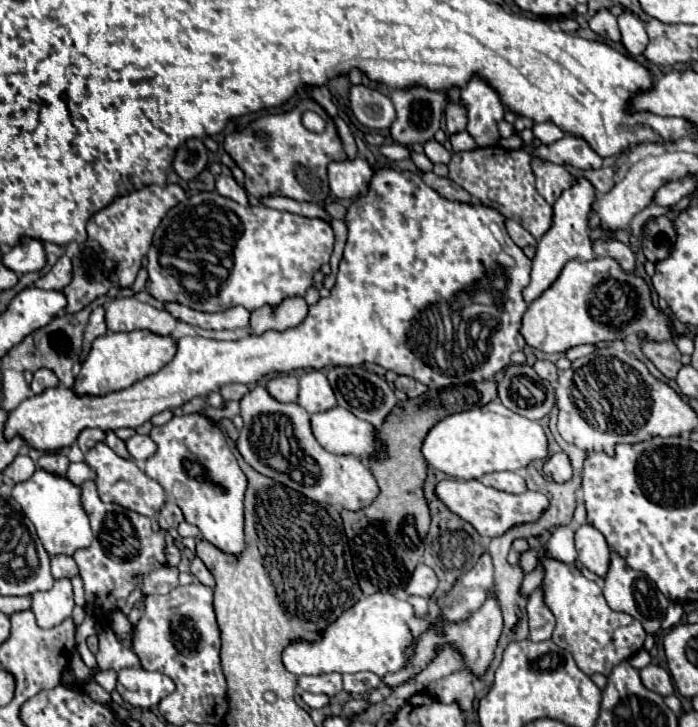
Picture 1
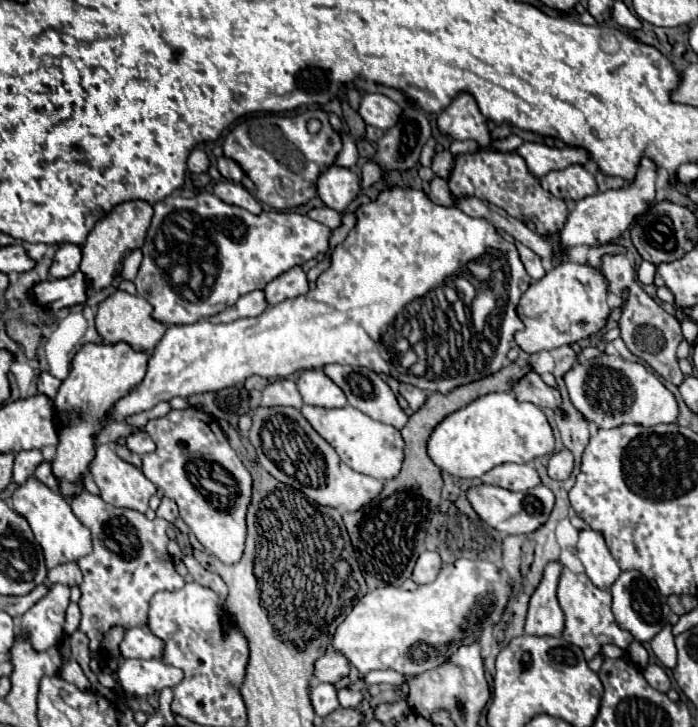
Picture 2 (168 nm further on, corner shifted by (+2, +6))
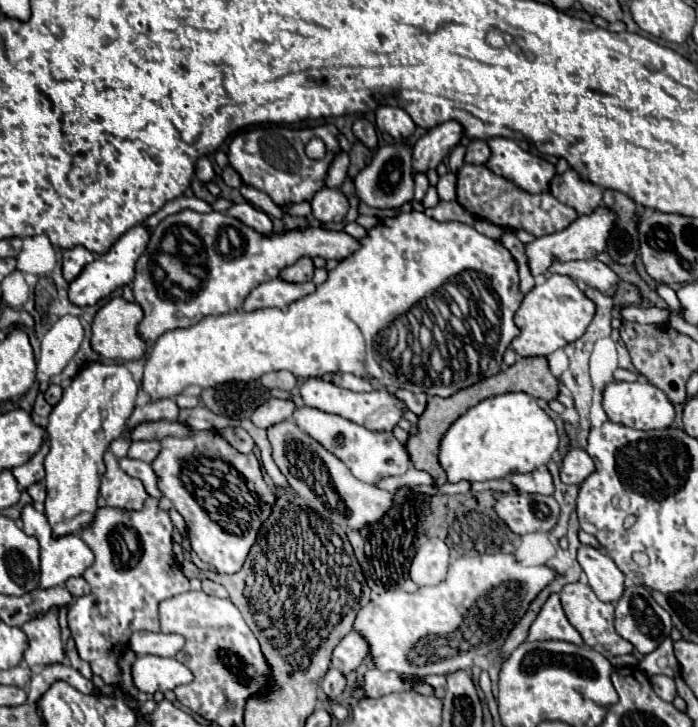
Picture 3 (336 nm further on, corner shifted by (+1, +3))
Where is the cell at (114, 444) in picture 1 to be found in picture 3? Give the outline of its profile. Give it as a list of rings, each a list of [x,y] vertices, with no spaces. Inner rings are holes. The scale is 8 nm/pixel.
[[[120,458],[120,468],[128,474],[128,476],[134,476],[138,480],[144,482],[146,486],[146,492],[152,496],[152,498],[160,498],[160,490],[156,486],[156,474],[154,470],[150,468],[150,464],[142,462],[142,460],[132,460],[132,458]]]

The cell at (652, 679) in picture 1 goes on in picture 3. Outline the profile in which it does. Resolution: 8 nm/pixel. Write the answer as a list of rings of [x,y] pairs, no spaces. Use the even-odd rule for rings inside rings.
[[[650,676],[650,684],[654,688],[654,692],[666,700],[666,702],[672,702],[676,698],[676,686],[674,686],[674,680],[668,678],[668,676]]]

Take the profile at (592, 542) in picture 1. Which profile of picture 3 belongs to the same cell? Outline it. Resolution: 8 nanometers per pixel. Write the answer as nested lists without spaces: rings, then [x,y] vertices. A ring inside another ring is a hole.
[[[580,546],[578,562],[586,572],[590,588],[602,602],[616,602],[624,592],[624,574],[612,558],[594,546]]]

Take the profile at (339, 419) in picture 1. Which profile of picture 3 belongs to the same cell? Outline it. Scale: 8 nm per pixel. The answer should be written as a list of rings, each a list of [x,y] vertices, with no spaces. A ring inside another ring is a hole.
[[[308,406],[296,408],[294,420],[300,428],[304,428],[304,432],[308,432],[314,440],[318,440],[324,448],[328,448],[334,456],[338,456],[350,468],[350,472],[362,482],[378,484],[380,480],[384,480],[388,476],[400,476],[410,468],[406,448],[394,438],[392,432],[368,430],[342,416],[328,414],[328,412],[316,410],[316,408],[308,408]]]

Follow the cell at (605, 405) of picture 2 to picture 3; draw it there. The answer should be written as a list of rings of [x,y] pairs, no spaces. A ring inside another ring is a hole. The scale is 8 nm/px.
[[[612,380],[602,390],[602,408],[608,414],[610,422],[624,424],[630,428],[640,430],[654,430],[654,428],[668,428],[674,420],[674,404],[668,400],[668,396],[650,384],[648,380],[636,380],[636,382],[622,382]]]

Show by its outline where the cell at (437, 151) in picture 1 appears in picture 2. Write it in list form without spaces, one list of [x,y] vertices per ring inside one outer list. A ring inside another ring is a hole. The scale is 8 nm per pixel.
[[[443,151],[443,153],[435,155],[431,169],[433,169],[435,175],[447,179],[447,177],[451,175],[451,165],[453,165],[453,161],[455,161],[455,157],[453,157],[449,151]]]

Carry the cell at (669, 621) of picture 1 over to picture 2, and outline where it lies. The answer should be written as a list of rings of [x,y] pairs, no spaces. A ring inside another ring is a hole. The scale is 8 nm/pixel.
[[[665,625],[661,629],[661,633],[657,633],[651,641],[651,649],[657,655],[657,659],[673,669],[677,665],[677,651],[675,651],[675,643],[673,643],[673,633],[671,633],[671,625]]]

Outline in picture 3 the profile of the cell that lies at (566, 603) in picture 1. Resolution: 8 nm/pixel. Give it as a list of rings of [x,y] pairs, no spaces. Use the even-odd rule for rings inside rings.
[[[572,582],[566,584],[560,592],[560,600],[562,600],[562,608],[566,612],[568,622],[580,632],[580,636],[584,638],[586,646],[594,648],[596,652],[600,652],[602,656],[618,656],[618,654],[630,654],[632,652],[632,644],[628,640],[624,640],[616,630],[614,630],[614,604],[610,602],[602,602],[588,584],[584,582]]]

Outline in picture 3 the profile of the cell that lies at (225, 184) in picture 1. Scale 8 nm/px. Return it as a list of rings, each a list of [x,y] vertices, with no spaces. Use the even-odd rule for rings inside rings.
[[[236,202],[226,210],[226,214],[232,218],[238,218],[240,222],[248,224],[250,228],[256,228],[256,232],[260,232],[260,234],[270,234],[270,230],[272,230],[272,222],[270,222],[268,214],[258,210],[250,202]]]

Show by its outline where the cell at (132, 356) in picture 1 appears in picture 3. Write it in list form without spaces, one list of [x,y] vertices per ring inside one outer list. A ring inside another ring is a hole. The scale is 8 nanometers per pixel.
[[[100,360],[86,362],[80,372],[74,376],[68,388],[64,388],[62,400],[54,406],[52,414],[48,416],[48,444],[50,452],[44,460],[46,468],[46,516],[52,524],[54,536],[62,536],[68,532],[80,532],[84,524],[92,522],[92,516],[98,508],[98,488],[100,488],[100,476],[104,474],[104,462],[102,456],[108,450],[110,442],[120,438],[126,432],[126,420],[134,410],[134,400],[138,396],[138,382],[132,376],[132,372],[124,364],[104,364]]]

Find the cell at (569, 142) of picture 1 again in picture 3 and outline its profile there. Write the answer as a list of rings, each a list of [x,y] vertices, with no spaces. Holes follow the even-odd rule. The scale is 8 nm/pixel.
[[[498,136],[498,138],[488,138],[486,142],[492,150],[492,158],[488,160],[488,168],[492,168],[492,172],[500,172],[500,176],[508,176],[508,180],[524,188],[526,192],[548,190],[548,184],[556,174],[554,164],[522,150],[510,138]]]

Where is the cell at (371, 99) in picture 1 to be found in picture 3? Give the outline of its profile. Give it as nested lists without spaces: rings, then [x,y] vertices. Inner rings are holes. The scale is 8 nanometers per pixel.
[[[380,106],[380,108],[376,108],[374,120],[376,120],[376,128],[380,132],[388,132],[396,140],[408,138],[416,128],[414,120],[406,114],[406,110],[398,108],[398,106]]]

